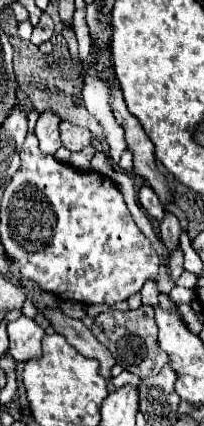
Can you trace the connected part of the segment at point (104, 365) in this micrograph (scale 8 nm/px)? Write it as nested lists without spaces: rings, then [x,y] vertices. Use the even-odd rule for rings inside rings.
[[[41,309],[41,311],[51,319],[51,325],[55,327],[55,331],[61,333],[61,335],[65,335],[67,341],[77,351],[81,351],[81,355],[99,361],[99,373],[101,373],[101,377],[105,377],[107,381],[113,379],[113,375],[111,375],[111,367],[115,365],[113,355],[105,349],[105,345],[101,345],[93,337],[91,329],[87,329],[79,319],[65,317],[59,309]]]

